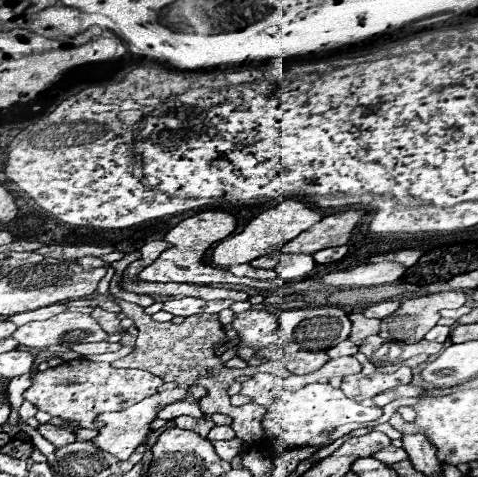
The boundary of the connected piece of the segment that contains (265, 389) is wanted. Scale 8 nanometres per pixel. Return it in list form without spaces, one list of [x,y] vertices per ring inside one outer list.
[[[256,373],[252,375],[248,381],[242,383],[242,395],[250,395],[254,399],[254,403],[260,403],[268,409],[268,413],[262,419],[262,427],[266,431],[266,443],[276,443],[276,439],[284,439],[290,447],[304,447],[304,445],[326,445],[328,443],[328,435],[324,435],[326,429],[336,429],[344,423],[370,423],[370,421],[378,421],[382,417],[382,409],[380,407],[368,407],[368,405],[360,405],[352,399],[348,399],[342,389],[332,387],[330,383],[310,383],[298,391],[288,391],[282,387],[280,379],[272,373]]]

